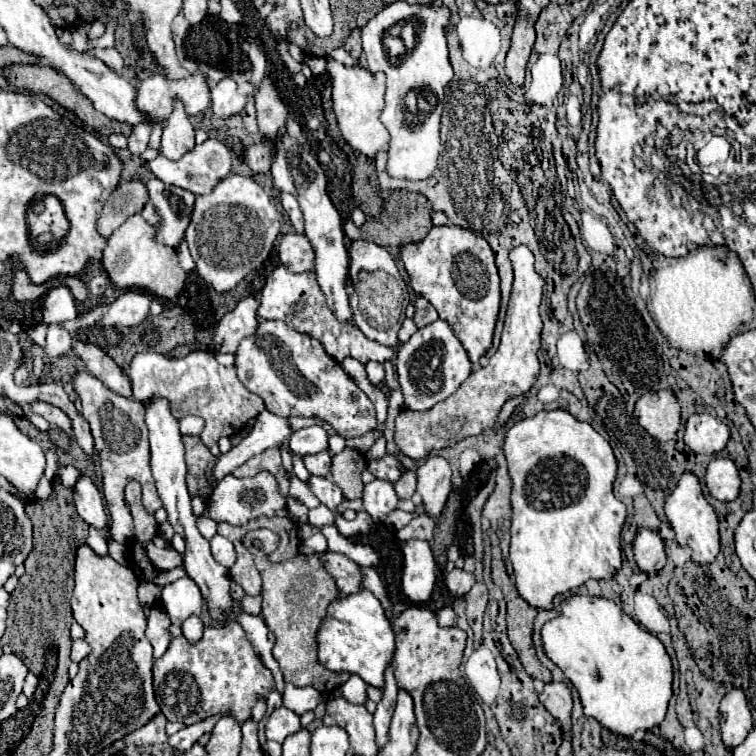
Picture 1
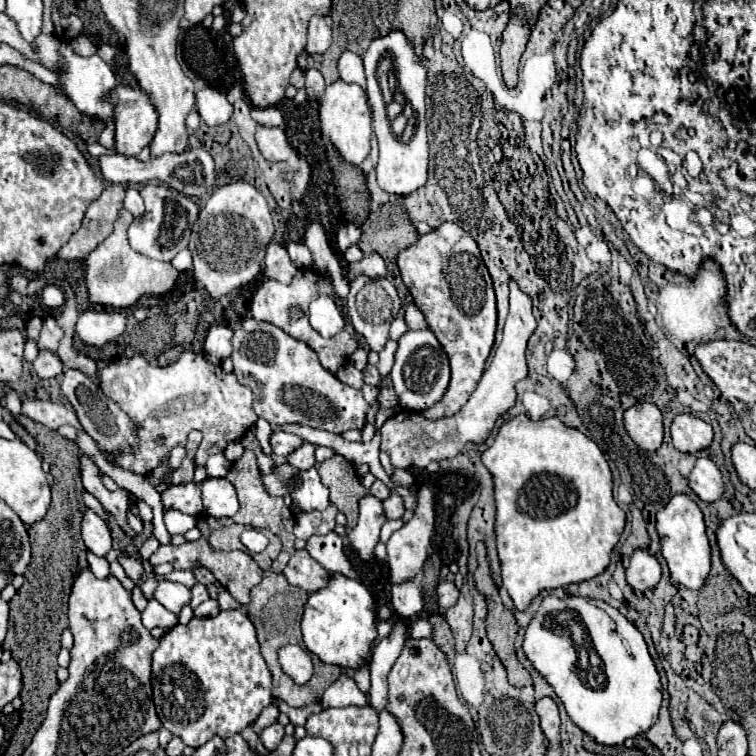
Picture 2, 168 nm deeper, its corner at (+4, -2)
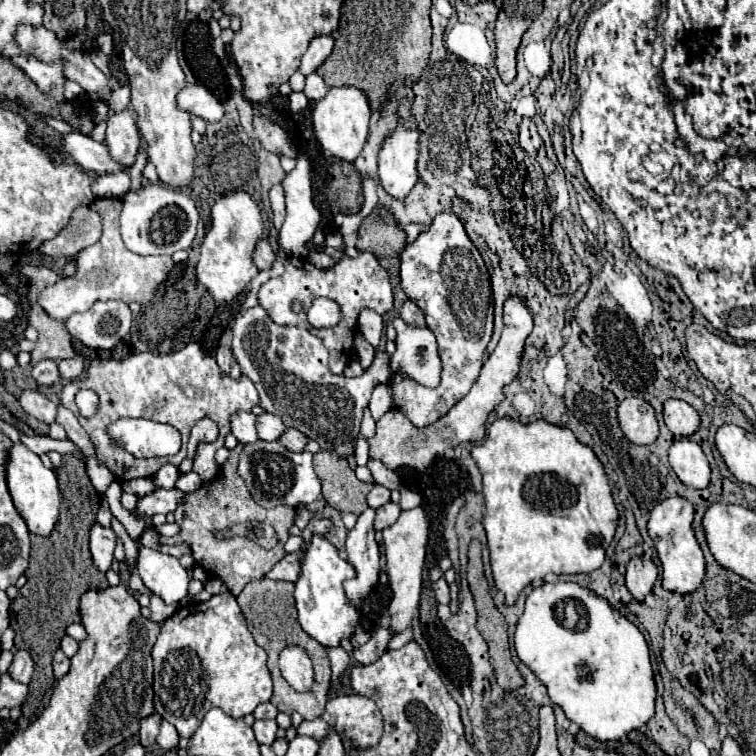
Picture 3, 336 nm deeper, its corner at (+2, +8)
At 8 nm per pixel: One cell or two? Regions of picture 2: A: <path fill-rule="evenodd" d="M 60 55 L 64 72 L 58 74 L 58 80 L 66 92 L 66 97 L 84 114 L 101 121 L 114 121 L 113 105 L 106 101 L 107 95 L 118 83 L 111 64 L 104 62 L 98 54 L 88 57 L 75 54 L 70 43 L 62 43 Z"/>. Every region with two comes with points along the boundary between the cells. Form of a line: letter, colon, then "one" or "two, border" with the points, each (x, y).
A: one

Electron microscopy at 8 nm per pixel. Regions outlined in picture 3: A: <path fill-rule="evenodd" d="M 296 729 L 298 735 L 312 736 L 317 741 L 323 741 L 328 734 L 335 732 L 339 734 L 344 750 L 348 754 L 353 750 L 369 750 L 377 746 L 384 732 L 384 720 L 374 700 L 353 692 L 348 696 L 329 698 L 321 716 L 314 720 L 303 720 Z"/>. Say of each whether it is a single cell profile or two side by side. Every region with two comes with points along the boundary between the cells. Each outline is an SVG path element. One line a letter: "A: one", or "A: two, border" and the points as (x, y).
A: one

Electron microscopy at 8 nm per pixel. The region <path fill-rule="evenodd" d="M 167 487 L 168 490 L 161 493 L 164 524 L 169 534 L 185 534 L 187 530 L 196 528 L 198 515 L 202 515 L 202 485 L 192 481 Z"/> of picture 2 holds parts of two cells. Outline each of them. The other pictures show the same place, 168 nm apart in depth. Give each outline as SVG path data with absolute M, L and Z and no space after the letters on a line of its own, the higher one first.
M192 481L188 484L168 485L167 487L168 490L161 493L163 511L175 509L195 517L202 515L201 484Z
M168 509L164 511L164 524L167 527L167 531L172 535L182 535L196 528L198 523L198 517L189 515L184 512L179 512L175 509Z

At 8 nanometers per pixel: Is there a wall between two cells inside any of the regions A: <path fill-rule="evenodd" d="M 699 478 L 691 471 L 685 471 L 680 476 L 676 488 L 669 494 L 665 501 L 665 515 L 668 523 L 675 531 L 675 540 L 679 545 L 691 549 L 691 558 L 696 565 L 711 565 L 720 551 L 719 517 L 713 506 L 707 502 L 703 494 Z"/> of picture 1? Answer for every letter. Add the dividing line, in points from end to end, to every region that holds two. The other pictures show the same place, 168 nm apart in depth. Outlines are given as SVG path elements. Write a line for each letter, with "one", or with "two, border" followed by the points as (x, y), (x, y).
A: one

